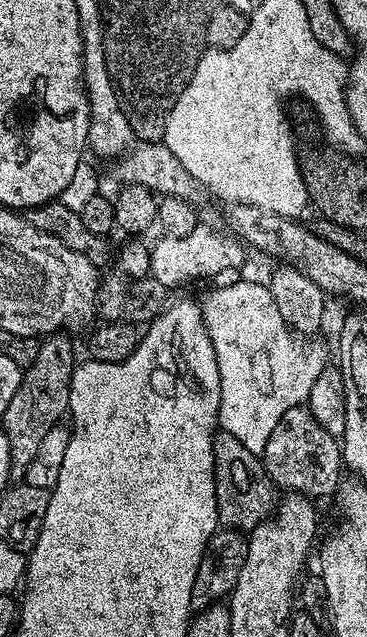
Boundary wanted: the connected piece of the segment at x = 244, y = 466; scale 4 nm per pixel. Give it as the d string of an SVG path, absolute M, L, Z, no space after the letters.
M224 432L214 434L213 451L215 500L220 525L230 530L251 532L276 510L279 501L278 487L273 485L266 474L264 461L255 452L250 452L244 444L239 444L235 436Z

